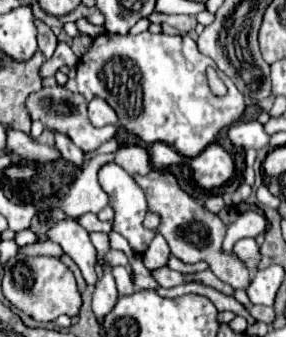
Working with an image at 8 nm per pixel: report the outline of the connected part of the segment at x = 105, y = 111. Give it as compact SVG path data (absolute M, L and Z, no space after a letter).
M93 98L89 102L89 118L91 118L93 126L105 126L105 124L119 122L115 110L111 110L111 106L107 106L107 102L103 102L103 98Z

